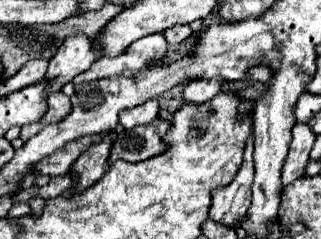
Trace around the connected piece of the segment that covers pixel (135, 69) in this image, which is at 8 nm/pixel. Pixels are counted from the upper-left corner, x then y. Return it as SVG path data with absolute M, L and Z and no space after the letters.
M150 34L144 36L128 46L128 50L116 58L104 56L98 58L86 72L82 72L78 78L74 78L74 84L82 84L86 80L100 80L100 78L112 78L112 76L126 76L132 78L140 74L142 70L168 64L166 60L168 52L168 40L164 34Z

